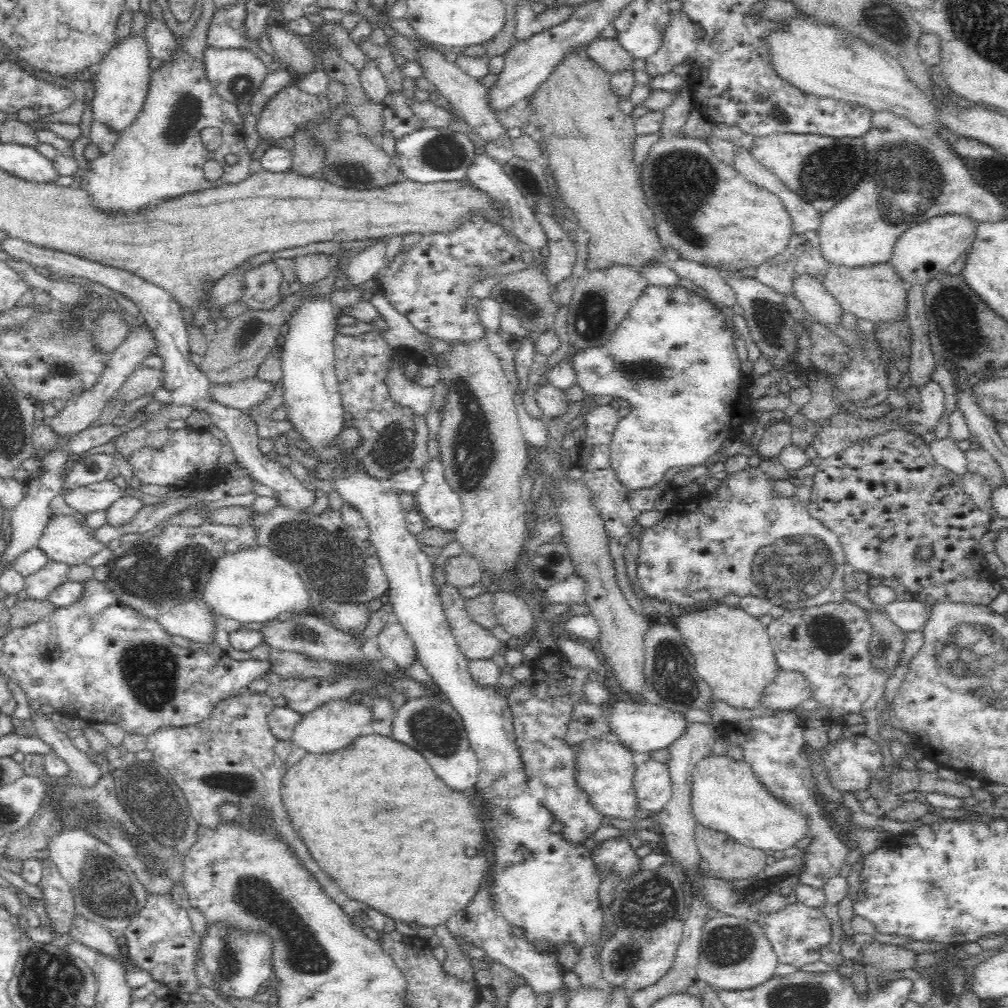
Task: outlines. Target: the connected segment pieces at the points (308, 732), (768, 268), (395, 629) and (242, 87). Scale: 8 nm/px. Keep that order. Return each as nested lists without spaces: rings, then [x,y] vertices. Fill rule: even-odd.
[[[328,700],[318,708],[304,713],[302,720],[294,728],[290,744],[306,752],[326,753],[348,746],[356,738],[369,731],[370,722],[374,720],[374,709],[361,700]]]
[[[810,230],[808,233],[792,235],[776,256],[757,266],[755,278],[782,295],[792,293],[794,275],[808,271],[820,277],[828,265],[828,260],[822,256],[819,234]]]
[[[399,622],[386,624],[377,637],[382,656],[390,658],[396,664],[396,668],[406,670],[418,660],[414,641],[405,633]]]
[[[244,47],[206,48],[203,52],[203,68],[214,92],[231,103],[249,103],[262,80],[271,71],[256,55]]]

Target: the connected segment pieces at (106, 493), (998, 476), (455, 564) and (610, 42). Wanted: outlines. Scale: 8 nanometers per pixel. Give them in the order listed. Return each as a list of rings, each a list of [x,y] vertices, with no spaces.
[[[104,480],[72,490],[65,495],[65,504],[70,506],[77,515],[79,513],[88,514],[89,512],[105,511],[108,506],[112,506],[125,494],[113,482]]]
[[[972,445],[964,454],[967,461],[966,470],[984,476],[990,488],[998,488],[1006,483],[1006,476],[998,462],[980,446]]]
[[[465,553],[445,560],[443,566],[446,572],[446,579],[449,584],[458,589],[466,588],[480,583],[483,571],[474,558],[468,557]]]
[[[596,35],[591,41],[584,44],[583,53],[602,65],[606,72],[618,69],[632,69],[633,56],[624,50],[620,41],[615,38],[604,38]]]

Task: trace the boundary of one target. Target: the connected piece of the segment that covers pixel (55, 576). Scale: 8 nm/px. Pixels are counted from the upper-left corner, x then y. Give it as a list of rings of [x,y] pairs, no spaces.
[[[48,561],[38,572],[25,576],[27,598],[44,600],[46,595],[67,579],[69,565]]]

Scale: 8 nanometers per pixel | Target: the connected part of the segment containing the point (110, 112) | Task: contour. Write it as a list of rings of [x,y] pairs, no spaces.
[[[144,30],[121,38],[104,55],[95,69],[94,98],[91,101],[93,120],[91,123],[91,142],[106,154],[118,142],[120,133],[130,126],[143,108],[151,86],[150,43]]]

